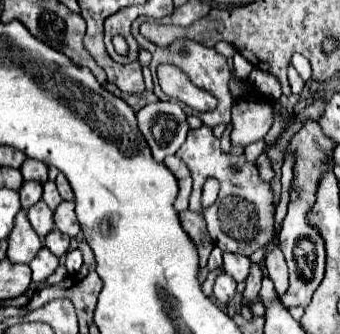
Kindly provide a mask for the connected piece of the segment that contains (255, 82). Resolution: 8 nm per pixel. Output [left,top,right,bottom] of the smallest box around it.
[248,68,282,100]

